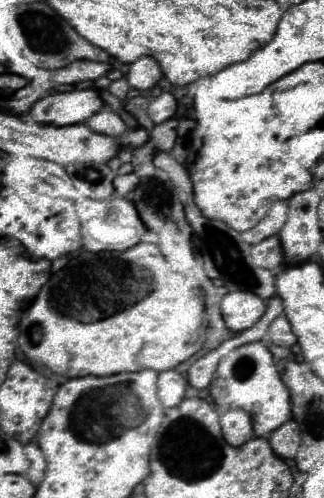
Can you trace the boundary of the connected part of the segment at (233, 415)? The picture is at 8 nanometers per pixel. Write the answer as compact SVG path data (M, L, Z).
M227 410L221 416L221 428L223 428L223 438L231 446L241 446L249 438L253 438L251 416L245 410Z

